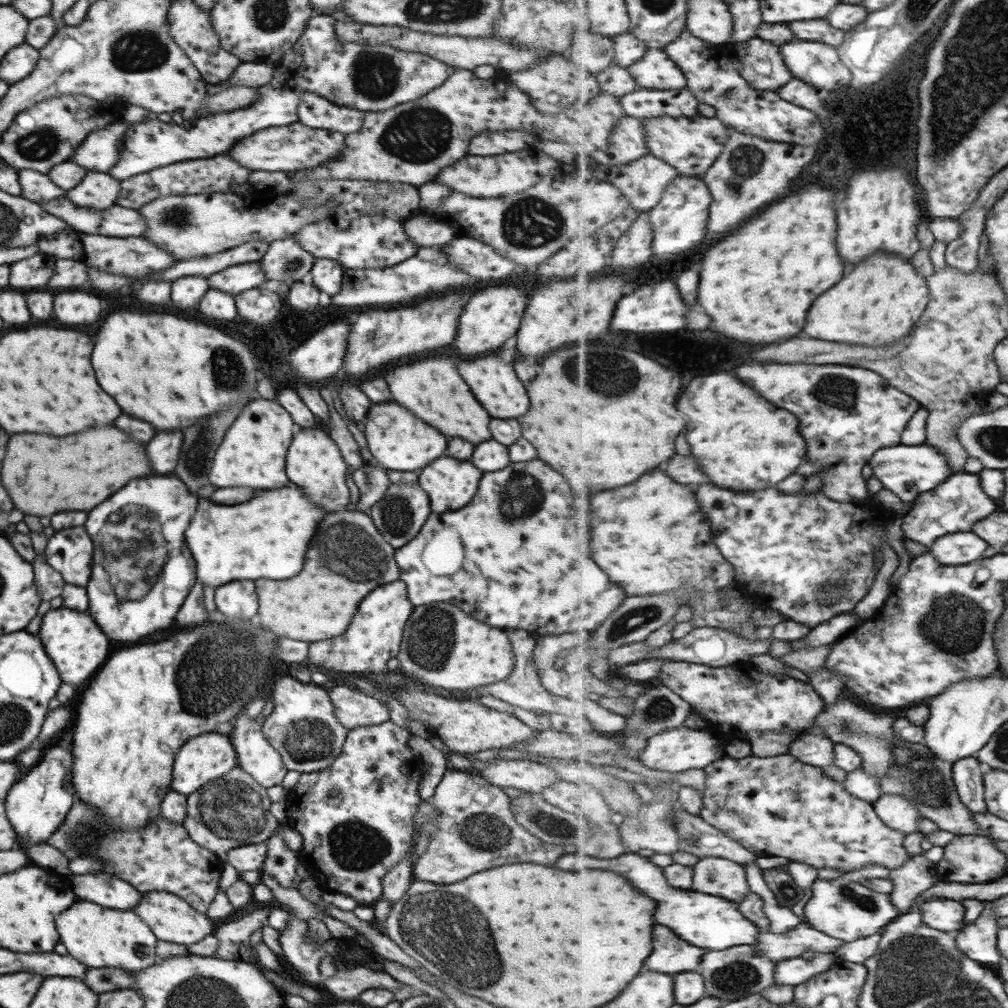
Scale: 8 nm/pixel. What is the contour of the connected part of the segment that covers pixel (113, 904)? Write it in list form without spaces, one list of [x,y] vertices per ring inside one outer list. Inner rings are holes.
[[[110,872],[73,876],[73,894],[77,894],[77,898],[81,900],[115,910],[132,910],[142,895],[136,888]]]

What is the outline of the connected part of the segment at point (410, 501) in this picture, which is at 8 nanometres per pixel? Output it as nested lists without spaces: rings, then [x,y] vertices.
[[[415,474],[407,475],[399,484],[390,482],[383,498],[367,510],[372,524],[393,550],[401,548],[412,540],[430,514],[428,494],[419,486],[414,477]]]

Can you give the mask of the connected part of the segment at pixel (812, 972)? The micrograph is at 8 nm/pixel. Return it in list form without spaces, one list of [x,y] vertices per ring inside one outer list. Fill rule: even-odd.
[[[816,953],[812,959],[802,957],[781,960],[776,965],[775,985],[793,986],[804,984],[810,978],[827,972],[840,958],[835,953]]]

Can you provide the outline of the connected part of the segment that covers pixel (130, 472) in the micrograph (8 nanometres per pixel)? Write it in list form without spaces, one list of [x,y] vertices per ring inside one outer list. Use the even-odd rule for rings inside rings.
[[[113,426],[87,428],[71,436],[13,434],[1,462],[1,484],[13,506],[31,516],[47,516],[63,510],[89,512],[131,478],[147,474],[151,474],[151,468],[143,444],[133,442],[125,432]],[[59,470],[61,478],[49,476],[49,472]]]

